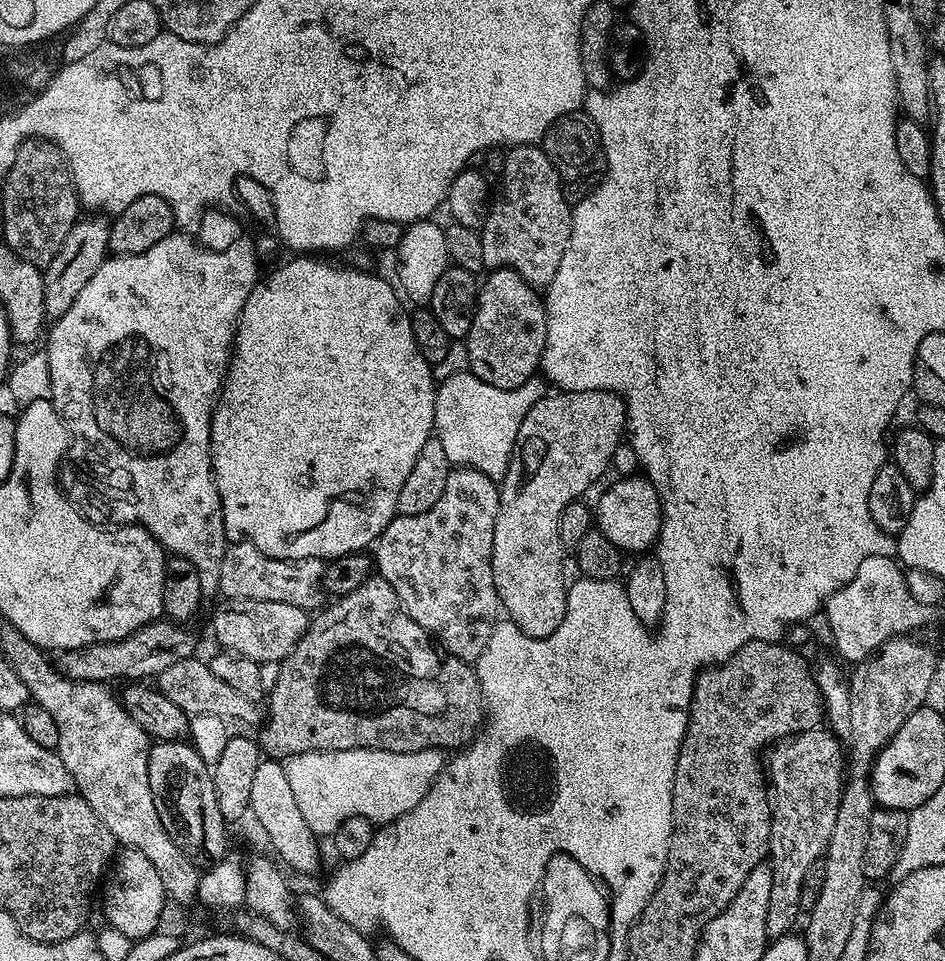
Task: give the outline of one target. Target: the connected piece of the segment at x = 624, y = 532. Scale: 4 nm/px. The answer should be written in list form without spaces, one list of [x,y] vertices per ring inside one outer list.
[[[635,474],[623,478],[613,479],[613,484],[605,490],[600,496],[600,501],[594,504],[594,524],[614,546],[618,546],[621,553],[636,552],[635,554],[644,554],[655,545],[660,539],[660,524],[664,521],[664,506],[661,504],[656,488],[643,475]]]

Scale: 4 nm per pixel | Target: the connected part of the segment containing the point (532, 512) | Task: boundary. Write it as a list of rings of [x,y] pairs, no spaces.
[[[556,390],[553,393],[553,396],[552,393],[544,395],[538,403],[530,406],[526,418],[522,418],[522,426],[518,430],[518,438],[512,451],[512,461],[508,463],[508,473],[505,474],[502,483],[499,485],[500,505],[498,506],[498,518],[494,522],[494,546],[492,547],[494,586],[496,587],[496,593],[500,595],[500,603],[506,616],[508,612],[507,619],[511,623],[517,624],[526,635],[542,638],[543,640],[550,634],[554,634],[554,630],[558,630],[558,626],[562,626],[562,618],[566,614],[566,602],[568,601],[566,579],[564,580],[564,556],[566,556],[566,549],[561,546],[560,539],[558,538],[558,518],[562,518],[562,510],[566,510],[566,506],[570,506],[574,500],[581,499],[585,495],[583,492],[604,471],[609,471],[612,455],[615,452],[615,448],[622,443],[622,433],[626,428],[624,400],[617,392],[603,392],[602,390],[561,392]]]

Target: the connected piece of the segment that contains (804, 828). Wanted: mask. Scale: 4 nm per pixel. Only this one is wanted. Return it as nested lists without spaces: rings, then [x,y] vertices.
[[[817,726],[786,740],[777,740],[771,745],[766,760],[766,780],[770,785],[772,806],[772,839],[770,841],[770,910],[766,910],[766,930],[769,937],[775,938],[791,933],[800,916],[800,899],[804,896],[804,879],[812,867],[828,849],[830,834],[834,834],[834,818],[838,818],[838,806],[843,786],[846,782],[846,756],[840,753],[840,744],[831,736],[831,731],[823,732]]]

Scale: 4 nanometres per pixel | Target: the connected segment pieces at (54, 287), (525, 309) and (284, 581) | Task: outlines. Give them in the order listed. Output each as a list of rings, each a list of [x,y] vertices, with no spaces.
[[[88,214],[88,217],[80,218],[62,241],[53,260],[43,269],[44,289],[44,315],[49,321],[54,322],[74,306],[74,298],[85,288],[86,282],[94,278],[94,270],[102,266],[109,259],[108,230],[110,224],[103,215]]]
[[[498,268],[483,277],[476,293],[473,324],[466,337],[468,367],[482,382],[517,388],[537,375],[546,346],[546,314],[541,293],[514,270]]]
[[[243,542],[229,543],[222,558],[222,574],[220,575],[219,595],[228,600],[253,600],[254,602],[286,602],[290,606],[298,606],[305,610],[316,610],[321,607],[320,599],[325,599],[323,560],[279,560],[270,558],[258,550],[258,546]]]

